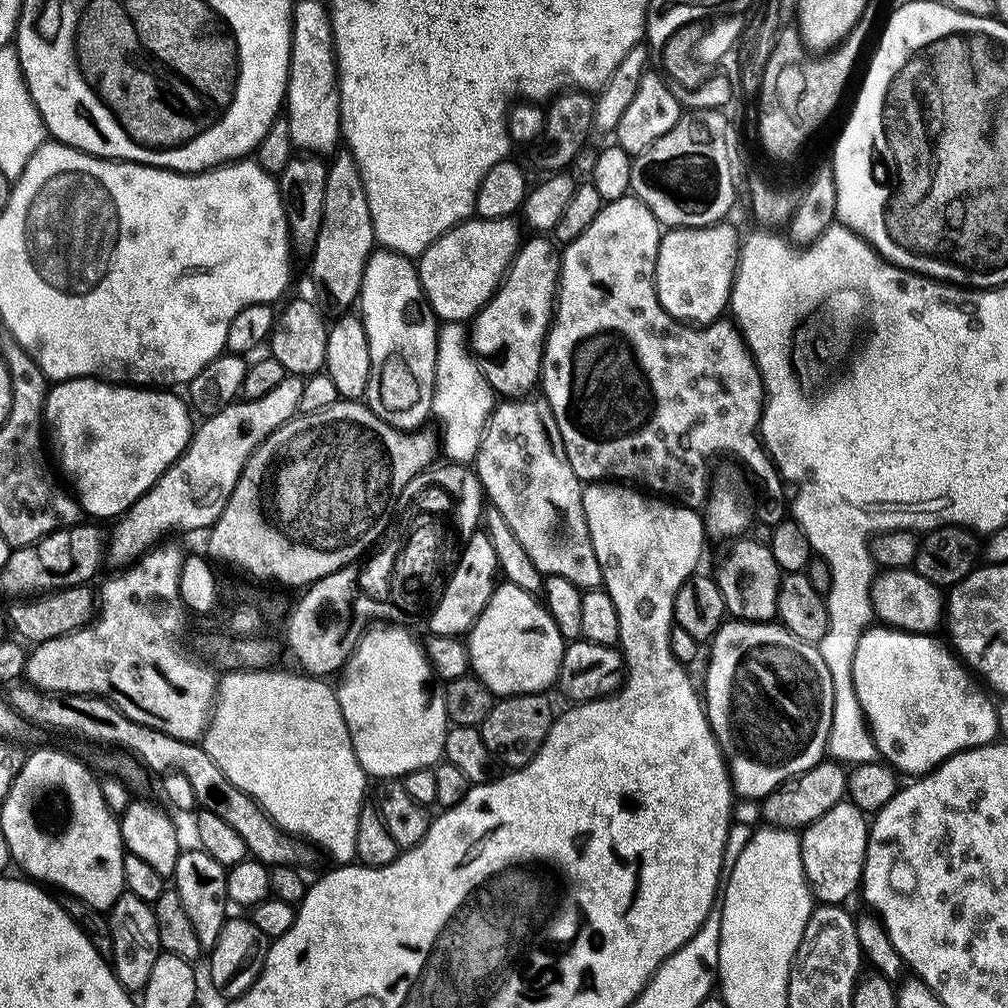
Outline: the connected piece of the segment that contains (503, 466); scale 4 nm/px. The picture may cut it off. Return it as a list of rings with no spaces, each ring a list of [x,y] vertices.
[[[543,398],[504,400],[489,418],[488,426],[482,438],[481,448],[475,457],[474,471],[484,488],[487,503],[491,507],[496,508],[498,514],[502,514],[502,518],[506,518],[506,523],[510,525],[510,530],[514,530],[514,535],[518,538],[518,542],[522,542],[526,554],[530,554],[530,559],[533,560],[534,566],[538,566],[538,570],[545,578],[550,576],[566,578],[566,582],[574,582],[574,586],[578,586],[582,590],[596,590],[603,585],[604,575],[602,574],[602,566],[598,566],[598,558],[594,554],[594,546],[590,538],[590,522],[586,522],[586,506],[584,505],[585,485],[578,478],[578,474],[574,474],[574,466],[570,466],[570,458],[566,454],[566,442],[562,442],[562,430],[558,430],[558,418],[554,418],[554,410],[548,400]]]

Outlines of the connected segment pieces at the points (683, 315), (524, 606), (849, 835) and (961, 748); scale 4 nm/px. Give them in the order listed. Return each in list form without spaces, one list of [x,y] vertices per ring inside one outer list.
[[[732,222],[716,224],[712,228],[673,228],[663,233],[660,241],[660,257],[656,263],[656,293],[666,310],[681,324],[707,328],[725,319],[732,303],[732,288],[740,264],[742,236],[736,233]]]
[[[507,582],[501,583],[490,598],[482,618],[478,618],[478,622],[466,637],[468,653],[472,659],[471,671],[497,698],[544,694],[549,691],[547,688],[551,684],[553,687],[559,681],[566,641],[551,612],[541,601],[539,604],[536,600],[539,599],[533,593],[518,590],[518,586]]]
[[[851,802],[834,806],[830,814],[818,818],[800,836],[802,866],[812,888],[812,895],[820,904],[847,905],[852,895],[861,891],[864,883],[864,863],[868,857],[870,820],[865,812]]]
[[[874,626],[859,640],[854,660],[853,680],[857,698],[868,724],[874,726],[875,742],[881,757],[897,773],[912,776],[908,778],[922,778],[937,770],[949,758],[987,747],[1000,736],[999,709],[995,701],[993,704],[984,694],[985,689],[969,669],[946,646],[945,649],[934,639],[928,634]]]

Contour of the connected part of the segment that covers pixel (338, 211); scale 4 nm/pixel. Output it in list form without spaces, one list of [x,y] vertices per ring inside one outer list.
[[[348,150],[337,151],[328,164],[322,230],[318,234],[316,247],[310,253],[312,276],[320,283],[321,290],[332,299],[334,307],[348,310],[351,304],[353,307],[359,301],[366,266],[377,248],[374,220],[358,162]]]

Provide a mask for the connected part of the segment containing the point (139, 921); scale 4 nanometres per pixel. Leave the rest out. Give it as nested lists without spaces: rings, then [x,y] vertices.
[[[125,891],[124,896],[118,898],[118,902],[112,907],[107,929],[112,938],[110,963],[118,982],[130,994],[143,993],[146,982],[150,982],[154,962],[158,962],[162,954],[155,907],[142,902],[142,898],[138,898],[134,893]]]

